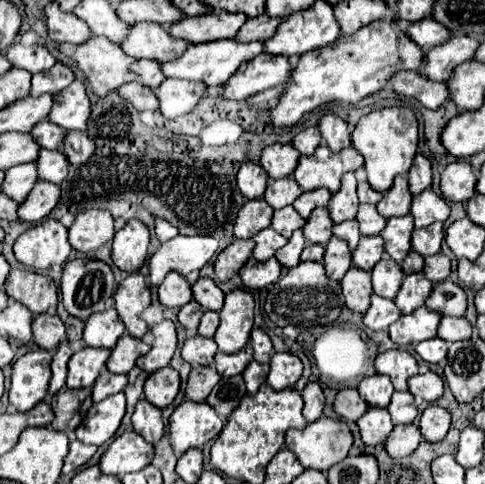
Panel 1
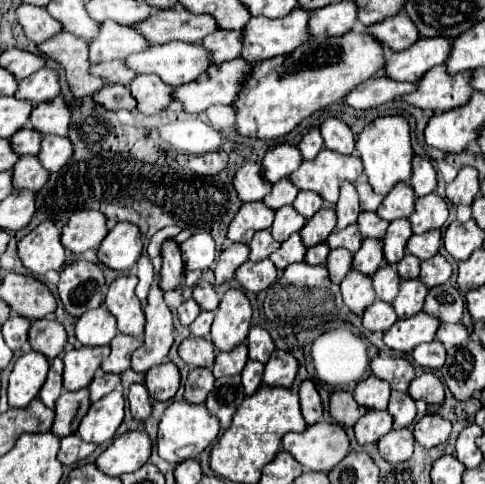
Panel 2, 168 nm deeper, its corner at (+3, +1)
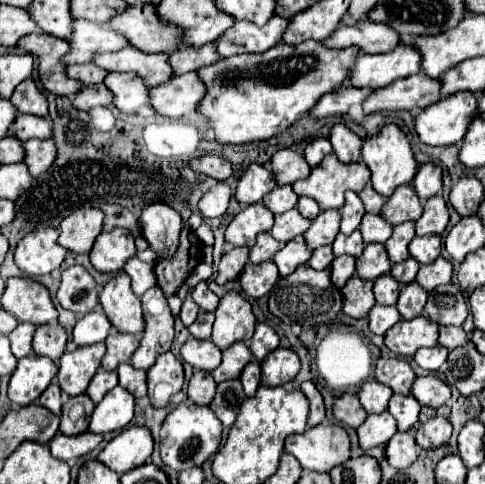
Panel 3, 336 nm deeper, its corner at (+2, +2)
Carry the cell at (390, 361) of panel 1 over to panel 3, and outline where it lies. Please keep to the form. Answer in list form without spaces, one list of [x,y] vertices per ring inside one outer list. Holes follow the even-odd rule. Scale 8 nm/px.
[[[379,358],[375,366],[375,378],[387,384],[393,392],[407,396],[411,392],[411,384],[415,382],[415,372],[401,358]]]

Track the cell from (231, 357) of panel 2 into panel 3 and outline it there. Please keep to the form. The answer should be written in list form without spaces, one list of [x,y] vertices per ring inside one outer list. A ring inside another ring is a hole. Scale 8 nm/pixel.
[[[237,342],[237,344],[229,346],[227,350],[223,350],[221,366],[217,366],[217,370],[211,372],[215,382],[239,378],[239,374],[251,362],[251,358],[253,358],[253,354],[251,354],[251,350],[243,342]]]

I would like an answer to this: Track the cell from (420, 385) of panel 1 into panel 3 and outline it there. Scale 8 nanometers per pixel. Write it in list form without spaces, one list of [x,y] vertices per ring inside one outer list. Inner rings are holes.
[[[429,374],[429,376],[419,376],[413,382],[411,394],[423,404],[423,406],[431,406],[431,408],[439,408],[443,406],[449,398],[451,398],[451,390],[449,386],[439,380],[437,376]]]

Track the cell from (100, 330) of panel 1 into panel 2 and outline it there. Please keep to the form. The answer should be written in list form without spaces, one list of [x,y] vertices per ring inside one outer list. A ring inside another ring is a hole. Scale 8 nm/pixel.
[[[104,305],[86,311],[76,323],[76,339],[82,345],[92,345],[92,347],[108,345],[114,339],[114,335],[118,335],[116,319]]]

